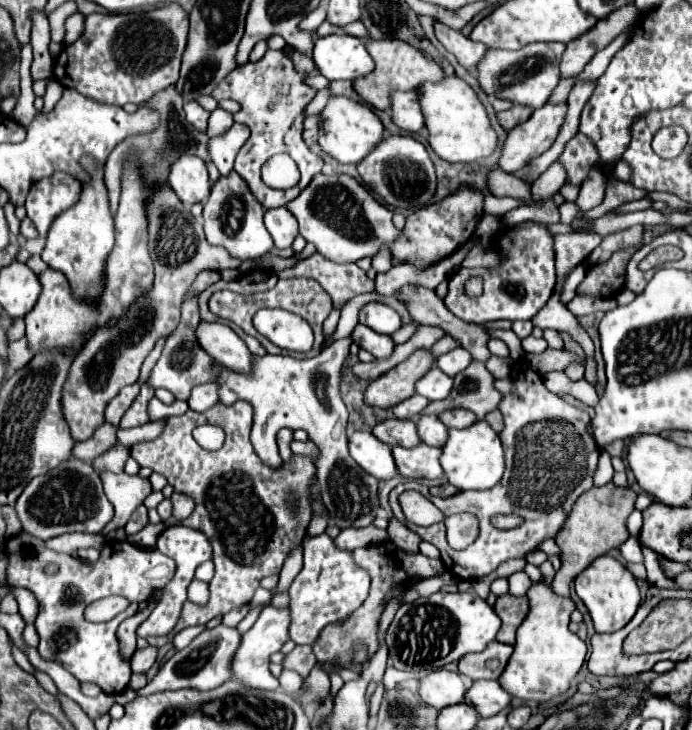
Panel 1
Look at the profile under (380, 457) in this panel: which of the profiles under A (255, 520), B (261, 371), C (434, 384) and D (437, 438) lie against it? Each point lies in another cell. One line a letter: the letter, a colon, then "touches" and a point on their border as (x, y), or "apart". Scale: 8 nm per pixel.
A: apart
B: touches (356, 462)
C: apart
D: apart

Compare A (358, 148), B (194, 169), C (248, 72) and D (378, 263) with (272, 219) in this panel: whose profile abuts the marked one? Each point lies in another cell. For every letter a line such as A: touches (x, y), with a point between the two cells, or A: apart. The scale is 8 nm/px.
A: apart
B: apart
C: touches (274, 208)
D: apart

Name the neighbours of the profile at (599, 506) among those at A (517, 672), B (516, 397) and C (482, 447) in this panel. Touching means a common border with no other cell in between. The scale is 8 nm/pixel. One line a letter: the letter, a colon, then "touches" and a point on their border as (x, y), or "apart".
A: touches (557, 594)
B: touches (571, 510)
C: apart

